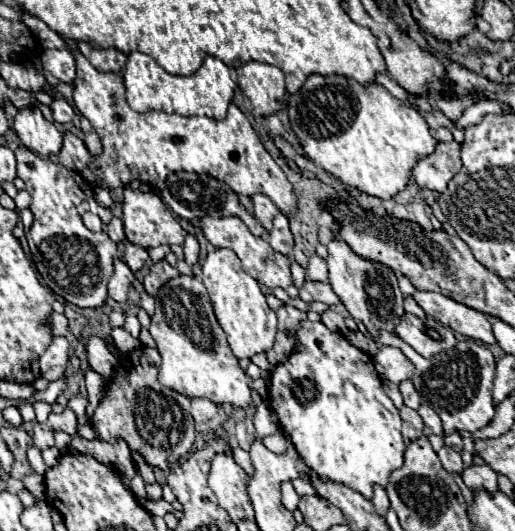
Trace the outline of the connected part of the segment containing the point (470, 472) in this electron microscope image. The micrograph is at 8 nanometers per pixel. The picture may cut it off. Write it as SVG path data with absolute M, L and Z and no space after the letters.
M472 464L472 466L464 468L464 472L462 472L462 480L472 492L476 492L476 488L488 488L490 492L496 492L498 490L498 480L496 478L498 476L490 466Z

